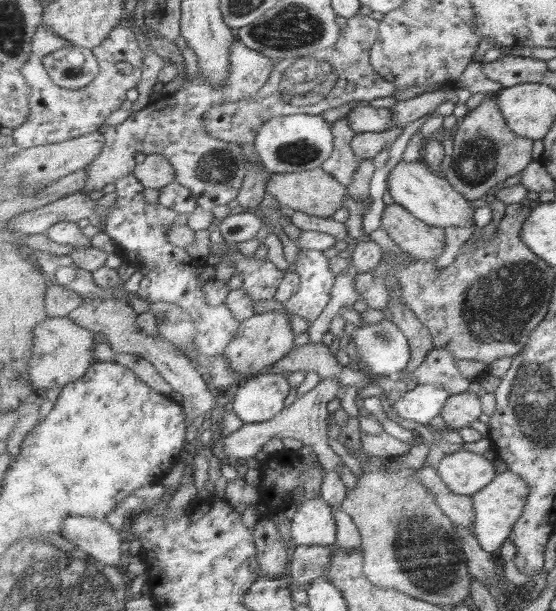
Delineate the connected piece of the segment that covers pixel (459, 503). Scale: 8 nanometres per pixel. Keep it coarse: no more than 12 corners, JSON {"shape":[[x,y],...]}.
{"shape":[[434,466],[416,475],[454,525],[473,532],[474,498],[453,492]]}

